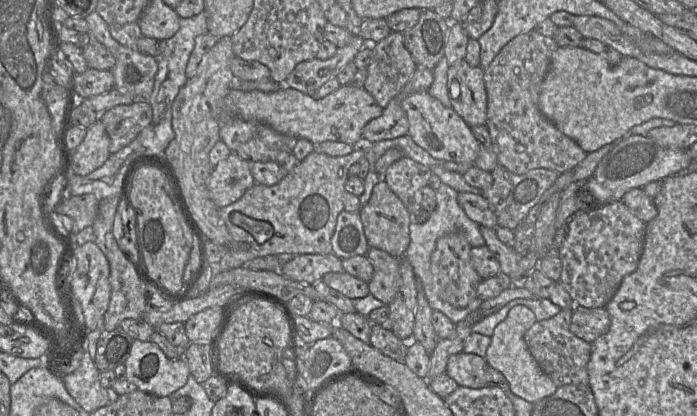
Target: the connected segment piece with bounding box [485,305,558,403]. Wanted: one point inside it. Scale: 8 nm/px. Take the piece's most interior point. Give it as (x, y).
(508, 353)

